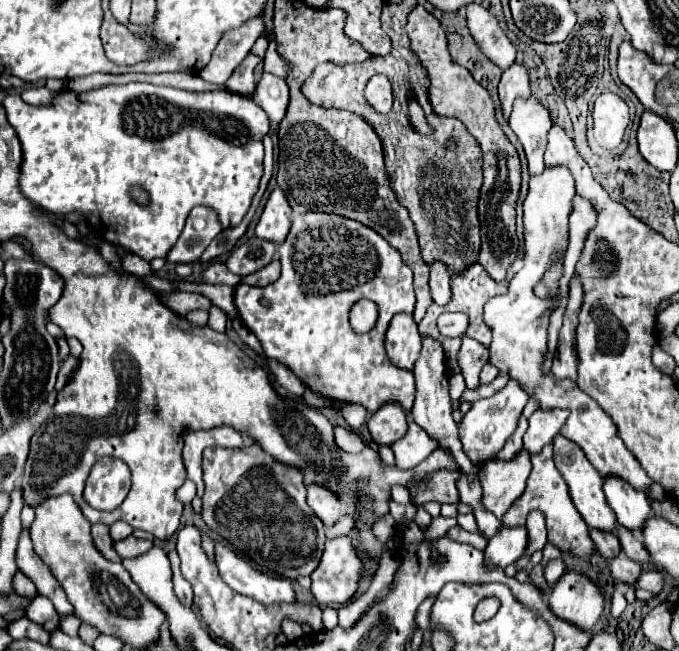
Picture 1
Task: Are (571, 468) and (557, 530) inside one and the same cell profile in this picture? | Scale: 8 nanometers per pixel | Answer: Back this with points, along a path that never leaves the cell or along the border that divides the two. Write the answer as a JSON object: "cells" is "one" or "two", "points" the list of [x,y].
{"cells":"two","points":[[553,448],[553,461],[556,468],[562,473],[566,484],[568,484],[572,502],[587,525]]}

